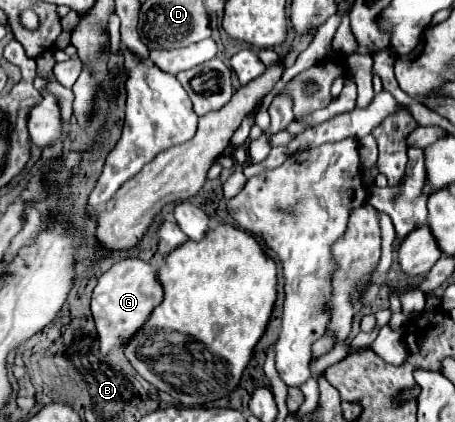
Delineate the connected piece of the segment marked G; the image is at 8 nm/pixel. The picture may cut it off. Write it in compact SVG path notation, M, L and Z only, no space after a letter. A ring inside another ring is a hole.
M123 259L115 263L107 273L103 273L93 289L91 297L91 313L99 333L101 353L121 351L127 341L143 327L143 321L151 315L151 311L161 303L163 287L157 279L157 269L141 259Z

